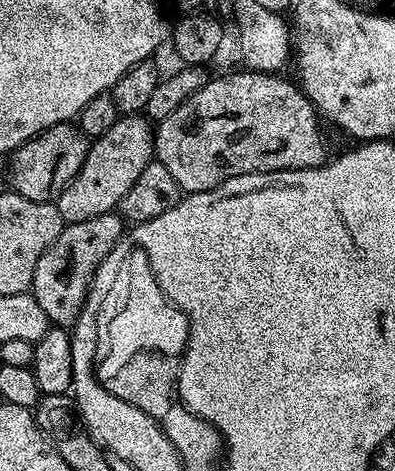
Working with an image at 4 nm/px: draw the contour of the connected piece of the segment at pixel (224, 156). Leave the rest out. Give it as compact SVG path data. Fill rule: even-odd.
M242 73L229 74L226 78L210 77L204 86L200 86L192 96L187 100L183 100L183 104L179 104L179 108L175 108L175 112L171 112L171 116L167 116L162 122L156 123L153 135L153 149L156 161L161 162L163 168L167 168L167 172L171 172L171 176L175 176L175 184L179 184L179 188L185 194L194 194L204 190L217 190L224 187L225 182L235 176L243 176L244 174L260 176L262 174L274 174L280 170L306 170L307 168L324 166L327 161L325 142L321 139L321 126L317 123L319 114L313 103L305 97L304 90L298 88L294 83L293 87L291 83L284 82L281 76L278 76L276 73Z

